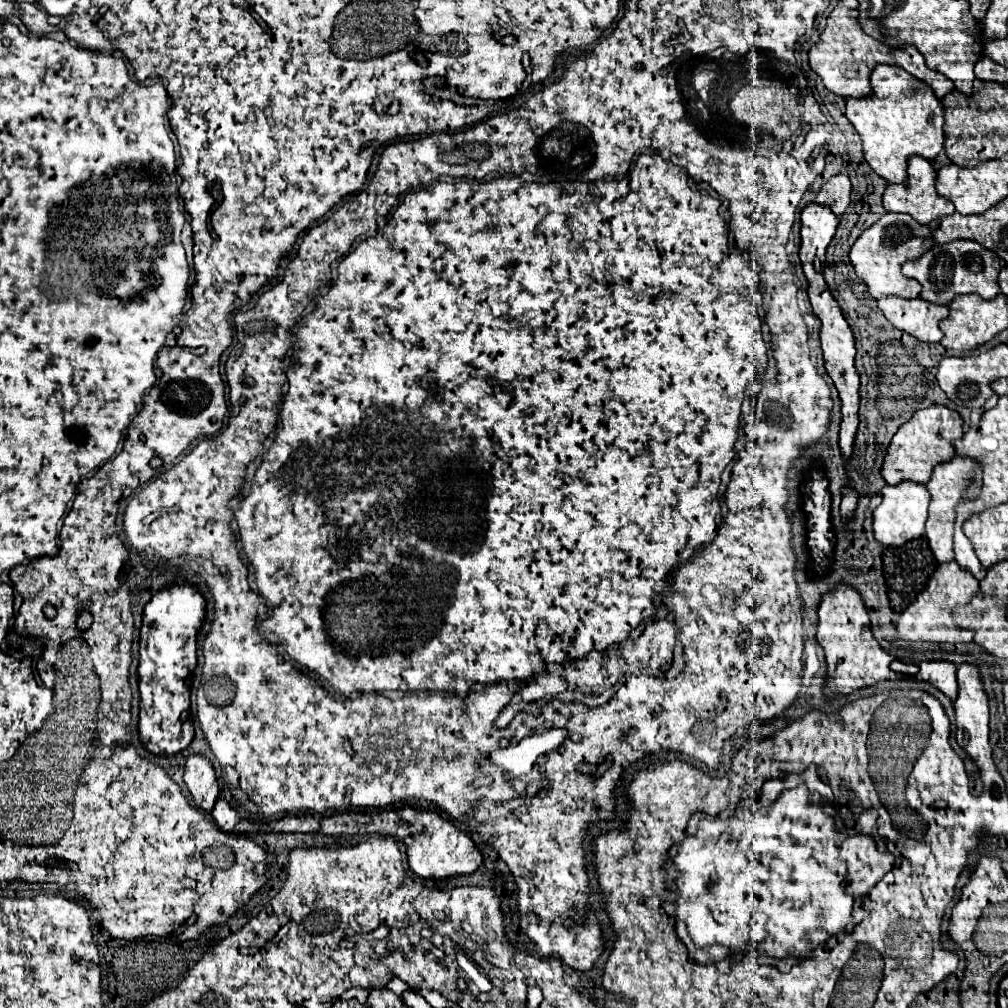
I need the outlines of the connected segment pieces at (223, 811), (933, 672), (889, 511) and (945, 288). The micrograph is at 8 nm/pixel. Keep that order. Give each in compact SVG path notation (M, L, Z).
M217 798L211 814L213 814L217 826L226 833L232 833L233 830L235 830L235 826L237 826L237 822L241 820L241 816L239 816L239 814L229 806L229 802L223 800L223 798Z
M921 662L917 680L929 682L937 690L941 690L951 702L957 698L957 668L951 662Z
M901 482L895 486L885 486L881 490L883 502L877 506L877 512L873 510L873 534L875 540L883 546L901 546L909 540L919 538L925 532L925 522L927 522L927 506L929 506L929 492L923 484L913 484L913 482Z
M955 240L927 250L917 260L905 262L901 272L909 278L915 278L921 284L919 296L923 300L929 300L933 304L949 304L955 296L971 292L981 294L985 300L995 298L999 294L997 276L1005 266L1007 264L995 252L989 252L981 244L975 244L973 240Z

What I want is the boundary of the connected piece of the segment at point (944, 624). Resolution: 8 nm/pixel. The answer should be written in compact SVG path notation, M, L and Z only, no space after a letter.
M957 562L939 564L933 576L929 578L925 590L919 592L917 598L901 612L899 624L897 624L897 636L909 642L951 642L951 644L971 642L973 632L957 628L953 622L951 610L957 604L969 602L971 596L977 592L977 588L979 588L979 582L969 572L961 570Z

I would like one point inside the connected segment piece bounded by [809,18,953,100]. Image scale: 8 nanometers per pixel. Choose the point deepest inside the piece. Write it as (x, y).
(844, 56)

